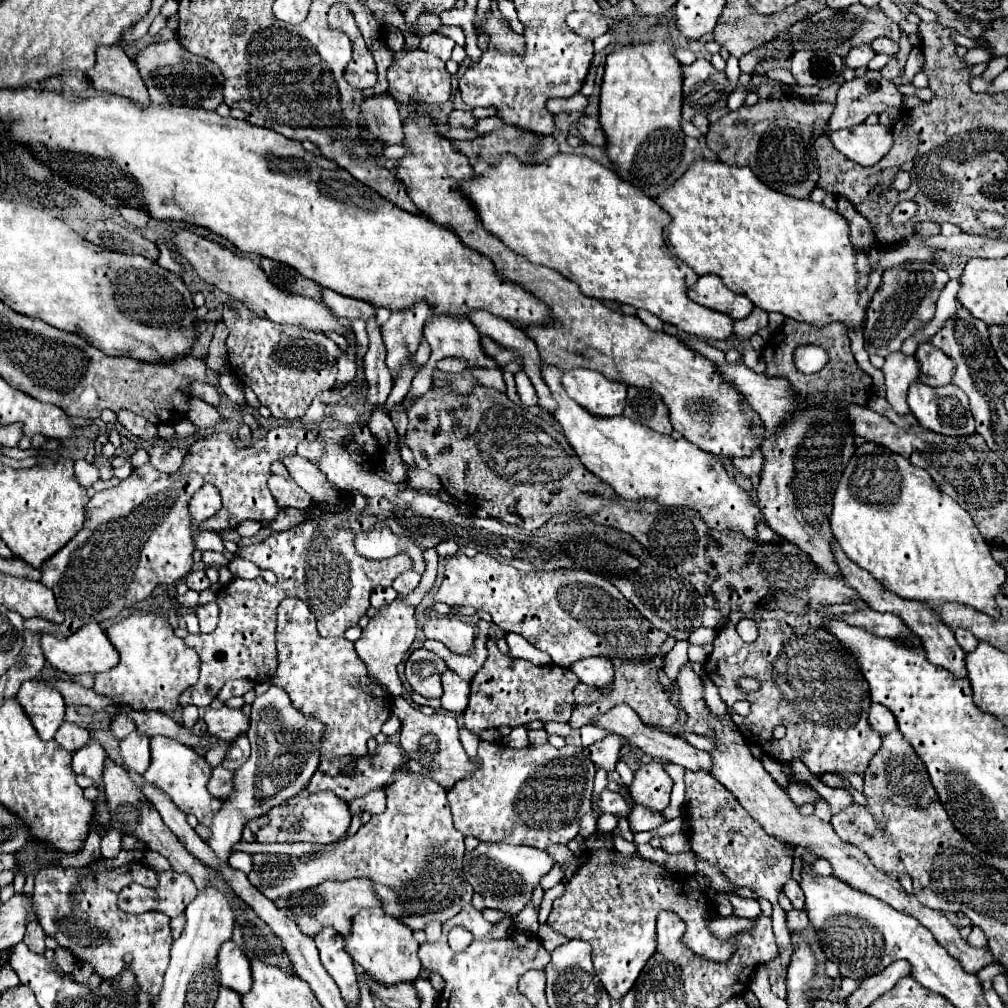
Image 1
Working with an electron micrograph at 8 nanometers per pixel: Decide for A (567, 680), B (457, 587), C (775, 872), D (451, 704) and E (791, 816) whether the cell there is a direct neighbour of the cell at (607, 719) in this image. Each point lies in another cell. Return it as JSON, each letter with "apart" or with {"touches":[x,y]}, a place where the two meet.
{"A":"apart","B":{"touches":[633,710]},"C":{"touches":[699,771]},"D":"apart","E":{"touches":[712,762]}}

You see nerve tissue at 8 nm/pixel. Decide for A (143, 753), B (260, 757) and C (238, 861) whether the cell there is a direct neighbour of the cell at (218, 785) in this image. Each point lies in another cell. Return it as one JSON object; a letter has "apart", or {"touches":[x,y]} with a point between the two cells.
{"A":"apart","B":{"touches":[231,787]},"C":"apart"}

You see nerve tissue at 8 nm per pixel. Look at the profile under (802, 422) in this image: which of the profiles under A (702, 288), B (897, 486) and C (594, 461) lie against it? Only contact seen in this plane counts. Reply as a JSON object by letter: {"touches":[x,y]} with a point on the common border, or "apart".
{"A":"apart","B":{"touches":[833,497]},"C":{"touches":[760,511]}}

